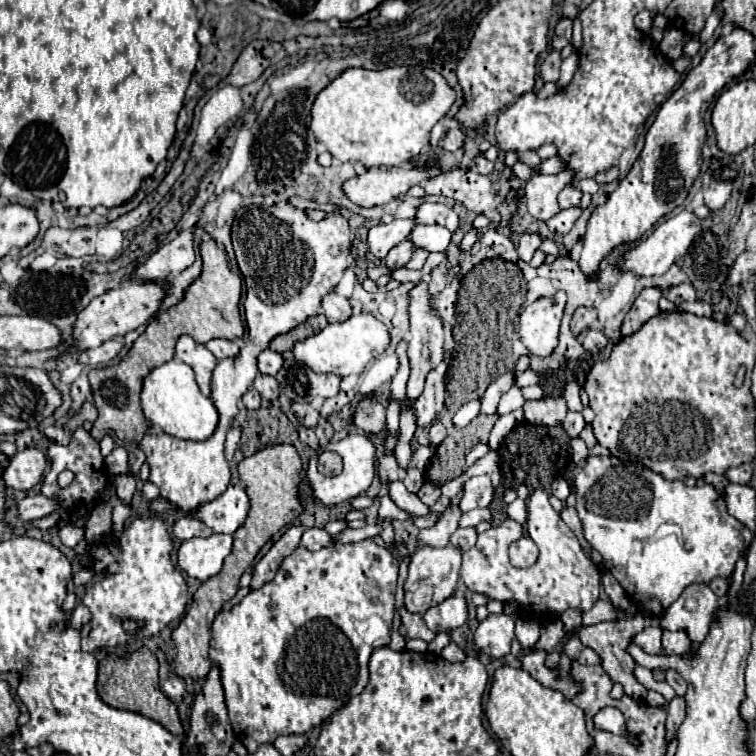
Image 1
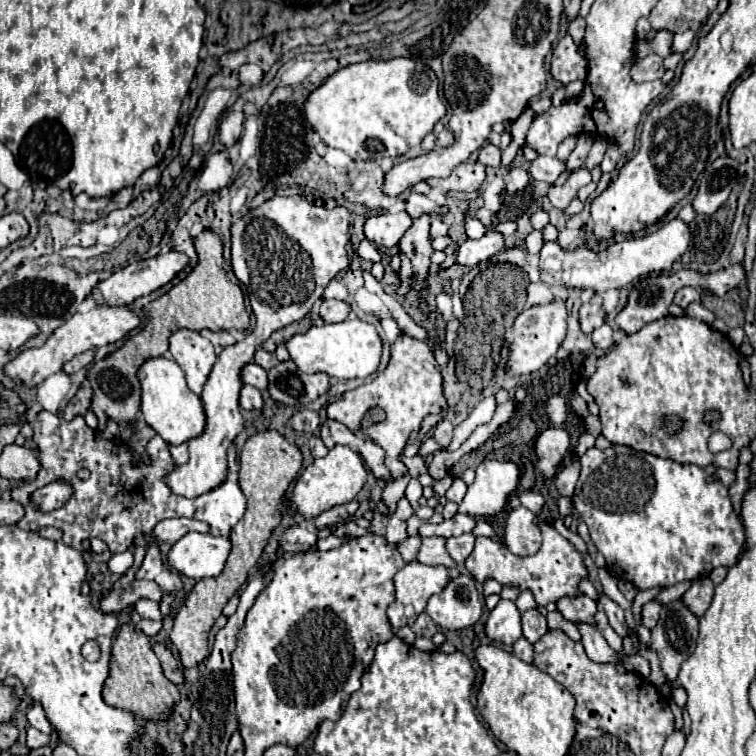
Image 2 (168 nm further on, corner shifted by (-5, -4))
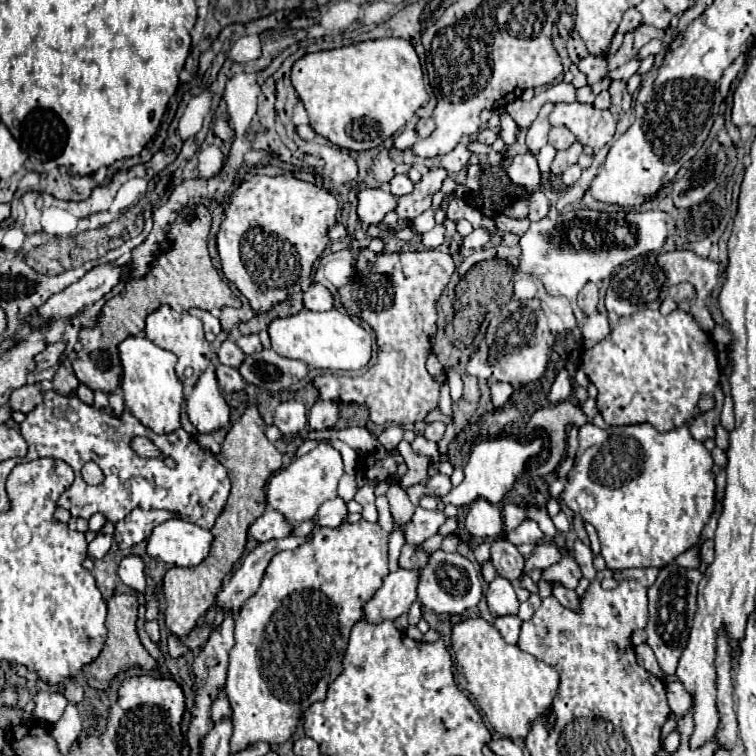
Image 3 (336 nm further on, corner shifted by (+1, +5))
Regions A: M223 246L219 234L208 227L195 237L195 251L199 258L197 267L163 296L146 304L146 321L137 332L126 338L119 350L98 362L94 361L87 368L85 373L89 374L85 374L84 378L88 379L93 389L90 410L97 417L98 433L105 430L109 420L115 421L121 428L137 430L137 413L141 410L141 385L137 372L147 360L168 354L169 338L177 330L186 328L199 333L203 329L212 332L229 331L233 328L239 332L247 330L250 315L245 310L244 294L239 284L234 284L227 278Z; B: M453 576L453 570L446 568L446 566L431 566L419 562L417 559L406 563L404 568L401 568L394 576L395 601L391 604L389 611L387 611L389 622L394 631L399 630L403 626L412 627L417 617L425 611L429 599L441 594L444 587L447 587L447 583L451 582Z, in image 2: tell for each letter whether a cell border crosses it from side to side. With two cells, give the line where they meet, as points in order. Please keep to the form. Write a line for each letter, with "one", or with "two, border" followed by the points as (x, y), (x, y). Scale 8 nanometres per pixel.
A: one
B: one

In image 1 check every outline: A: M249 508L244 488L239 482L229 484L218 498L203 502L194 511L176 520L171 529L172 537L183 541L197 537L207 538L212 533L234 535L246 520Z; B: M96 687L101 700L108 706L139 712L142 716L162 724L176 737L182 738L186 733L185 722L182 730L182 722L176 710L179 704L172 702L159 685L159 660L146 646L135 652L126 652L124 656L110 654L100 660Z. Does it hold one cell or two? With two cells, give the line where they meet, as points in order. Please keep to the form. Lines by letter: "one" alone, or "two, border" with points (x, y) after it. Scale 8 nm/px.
A: two, border (187, 514), (203, 521), (213, 532)
B: one

